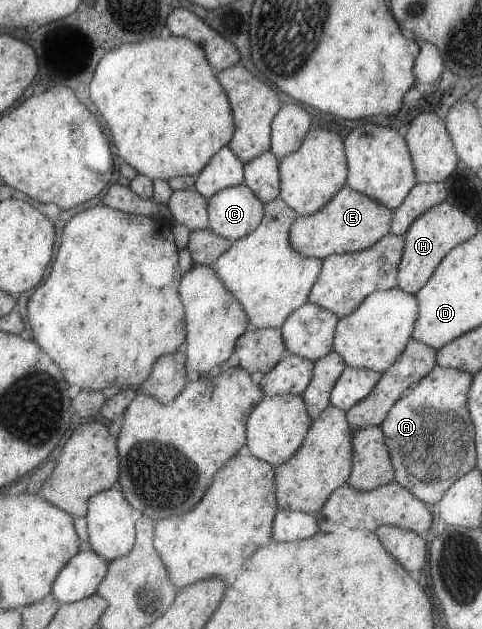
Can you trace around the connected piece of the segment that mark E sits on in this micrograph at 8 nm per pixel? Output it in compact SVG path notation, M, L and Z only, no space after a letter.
M344 185L322 209L315 211L312 215L298 214L291 226L289 239L296 251L305 256L322 260L332 254L352 253L370 247L383 235L390 233L392 220L393 210L389 210L375 199L353 190L348 185Z

